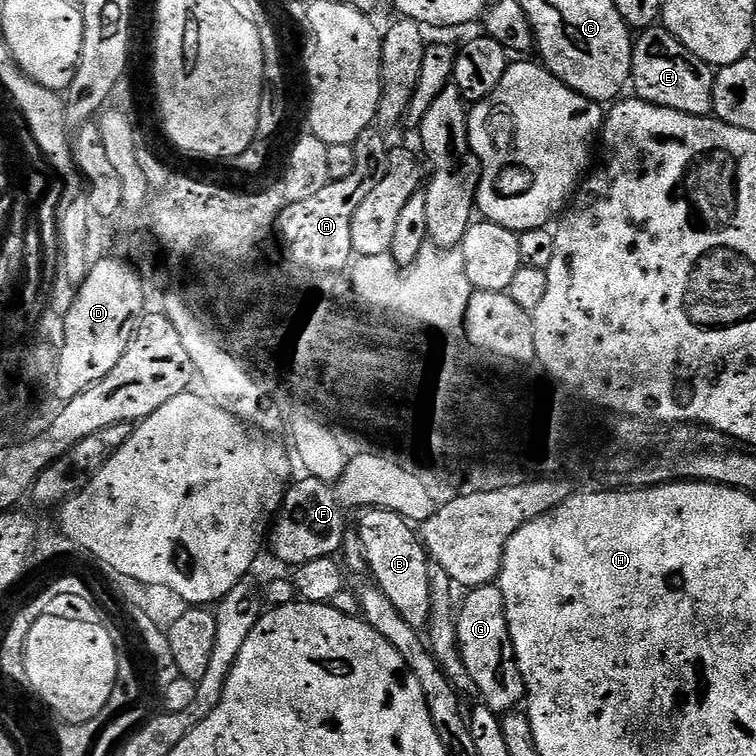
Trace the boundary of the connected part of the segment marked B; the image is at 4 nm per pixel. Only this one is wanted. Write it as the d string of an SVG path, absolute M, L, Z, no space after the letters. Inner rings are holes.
M370 508L363 513L364 516L360 520L360 525L354 533L355 539L360 546L360 554L364 557L367 571L372 571L375 587L381 588L386 594L386 598L390 598L390 602L394 602L394 610L398 610L398 614L402 614L402 618L406 618L406 622L414 629L420 630L428 623L428 615L432 613L432 582L430 579L430 561L428 553L424 550L424 545L418 535L417 529L408 521L403 520L398 514L388 512L384 508Z

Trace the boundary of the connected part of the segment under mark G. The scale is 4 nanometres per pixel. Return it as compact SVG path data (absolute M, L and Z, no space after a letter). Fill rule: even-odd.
M495 583L483 588L473 588L464 601L459 601L456 614L456 647L460 653L462 672L472 679L480 691L479 699L492 712L507 714L521 707L525 699L524 679L516 666L516 655L512 650L512 639L508 636L508 623L504 599Z

